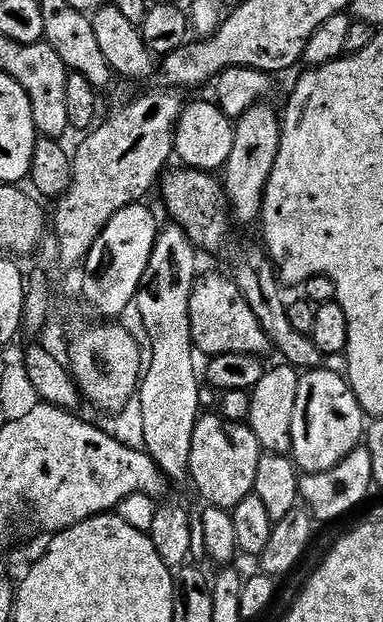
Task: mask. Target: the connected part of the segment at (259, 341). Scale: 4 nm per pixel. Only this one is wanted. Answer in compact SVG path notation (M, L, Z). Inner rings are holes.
M226 274L204 275L197 278L190 293L190 329L197 352L205 351L205 356L242 353L243 355L267 356L270 344L258 318L239 292L238 285Z

